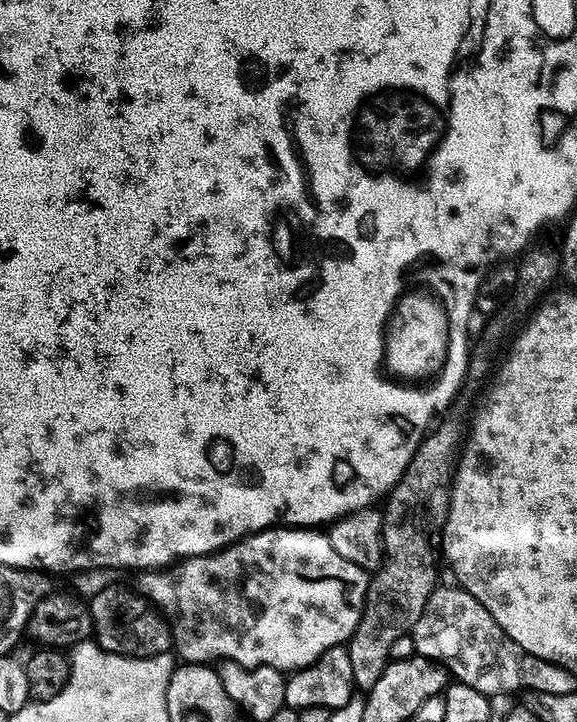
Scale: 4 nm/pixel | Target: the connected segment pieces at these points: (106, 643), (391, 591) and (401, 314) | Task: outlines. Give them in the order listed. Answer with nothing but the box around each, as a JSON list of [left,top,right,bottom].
[[92,588,172,656],[346,424,462,690],[384,292,449,382]]

